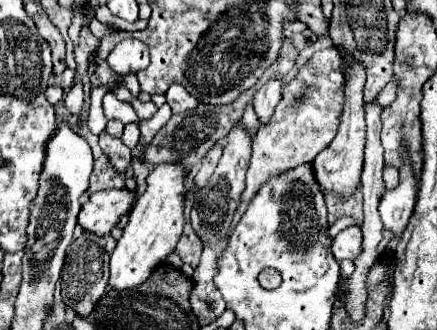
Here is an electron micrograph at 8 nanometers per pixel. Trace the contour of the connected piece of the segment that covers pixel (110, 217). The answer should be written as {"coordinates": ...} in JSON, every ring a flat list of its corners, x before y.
{"coordinates":[[107,189,93,193,91,199,81,207,79,223,85,231,105,235,109,233,123,215,129,215,135,203,135,191,129,189]]}

